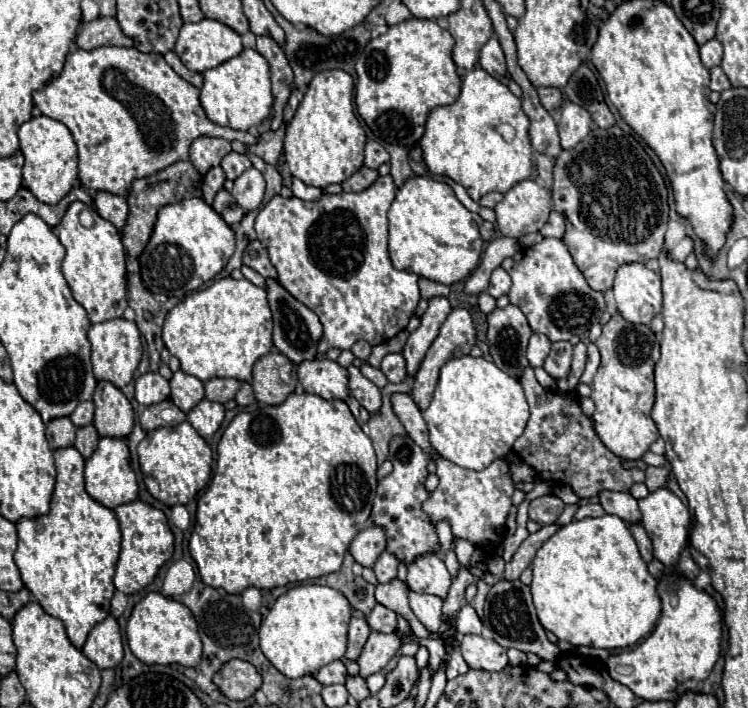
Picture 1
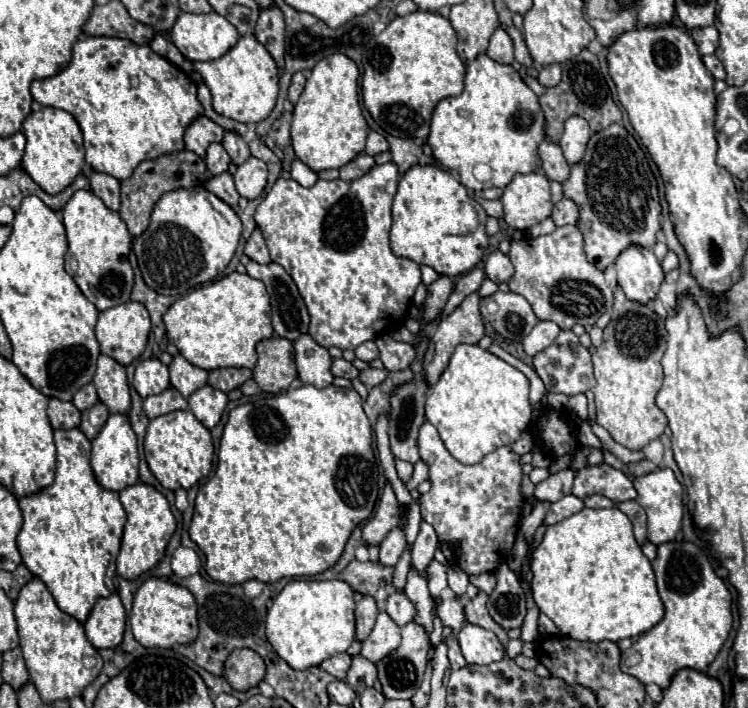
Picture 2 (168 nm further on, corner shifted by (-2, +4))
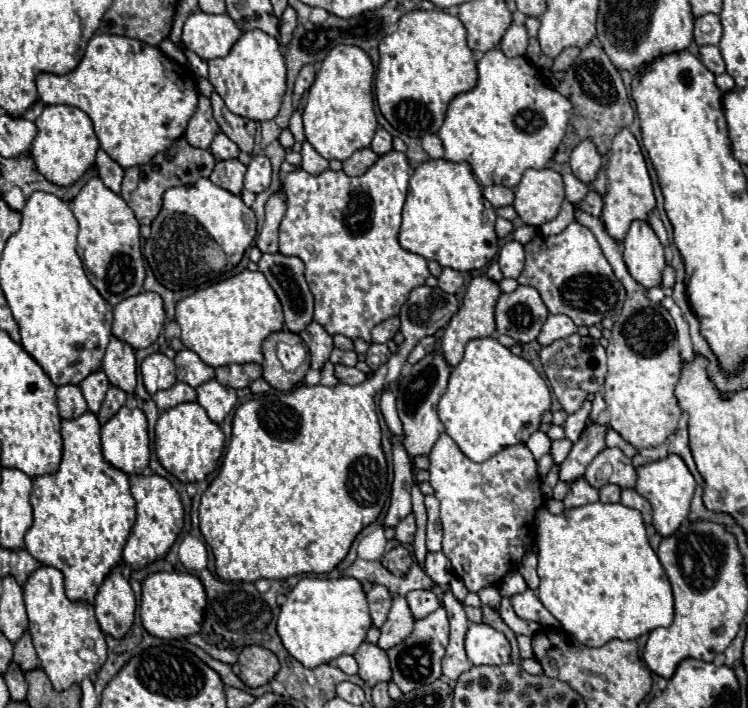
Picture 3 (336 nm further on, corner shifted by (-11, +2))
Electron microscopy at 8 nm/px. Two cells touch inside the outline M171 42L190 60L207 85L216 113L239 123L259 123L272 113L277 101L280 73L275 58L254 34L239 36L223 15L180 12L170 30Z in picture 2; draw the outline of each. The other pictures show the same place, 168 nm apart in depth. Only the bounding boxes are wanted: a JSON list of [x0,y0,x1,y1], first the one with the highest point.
[[170,12,239,61],[192,34,279,124]]

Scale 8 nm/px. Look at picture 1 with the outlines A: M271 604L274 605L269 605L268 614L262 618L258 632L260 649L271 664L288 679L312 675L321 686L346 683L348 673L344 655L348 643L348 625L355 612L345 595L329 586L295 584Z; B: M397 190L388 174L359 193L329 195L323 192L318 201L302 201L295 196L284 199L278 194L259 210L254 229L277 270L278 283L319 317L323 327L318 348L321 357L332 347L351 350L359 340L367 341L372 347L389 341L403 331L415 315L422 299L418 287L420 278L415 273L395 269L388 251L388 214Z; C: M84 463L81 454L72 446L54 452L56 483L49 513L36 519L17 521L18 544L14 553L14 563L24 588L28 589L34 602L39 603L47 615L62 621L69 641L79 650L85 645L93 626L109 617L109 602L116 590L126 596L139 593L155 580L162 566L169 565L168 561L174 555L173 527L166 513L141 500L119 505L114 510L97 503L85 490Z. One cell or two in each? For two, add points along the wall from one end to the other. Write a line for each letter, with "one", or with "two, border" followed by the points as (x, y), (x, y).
A: two, border (343, 660), (332, 660), (322, 666), (314, 675)
B: one
C: two, border (114, 510), (113, 512), (120, 530), (119, 553), (112, 577), (112, 582), (116, 589)

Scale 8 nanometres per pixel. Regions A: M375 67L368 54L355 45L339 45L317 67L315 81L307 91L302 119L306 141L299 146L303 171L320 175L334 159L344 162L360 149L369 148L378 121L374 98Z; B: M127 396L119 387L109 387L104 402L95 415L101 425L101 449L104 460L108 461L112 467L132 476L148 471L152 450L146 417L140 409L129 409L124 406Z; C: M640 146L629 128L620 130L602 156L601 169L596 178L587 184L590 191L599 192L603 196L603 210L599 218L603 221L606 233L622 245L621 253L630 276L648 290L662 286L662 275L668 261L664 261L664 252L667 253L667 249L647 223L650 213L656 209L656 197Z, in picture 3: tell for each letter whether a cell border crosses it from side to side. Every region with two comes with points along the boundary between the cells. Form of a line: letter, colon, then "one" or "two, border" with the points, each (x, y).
A: two, border (307, 139), (307, 142), (328, 162)
B: two, border (124, 407), (122, 406), (101, 425)
C: two, border (646, 222), (643, 219), (634, 220), (629, 225), (622, 244)

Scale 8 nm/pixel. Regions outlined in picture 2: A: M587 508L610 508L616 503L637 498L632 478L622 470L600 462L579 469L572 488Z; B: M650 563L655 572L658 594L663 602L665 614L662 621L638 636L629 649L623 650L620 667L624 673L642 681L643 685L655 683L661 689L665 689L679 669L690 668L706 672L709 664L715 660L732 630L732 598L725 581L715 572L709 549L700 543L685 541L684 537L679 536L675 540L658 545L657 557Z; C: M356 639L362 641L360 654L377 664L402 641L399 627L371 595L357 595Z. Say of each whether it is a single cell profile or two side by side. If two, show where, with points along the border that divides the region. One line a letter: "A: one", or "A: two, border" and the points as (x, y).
A: two, border (583, 499), (589, 494), (599, 493), (606, 495), (615, 503)
B: one
C: two, border (381, 608), (375, 617), (372, 629), (363, 641)

